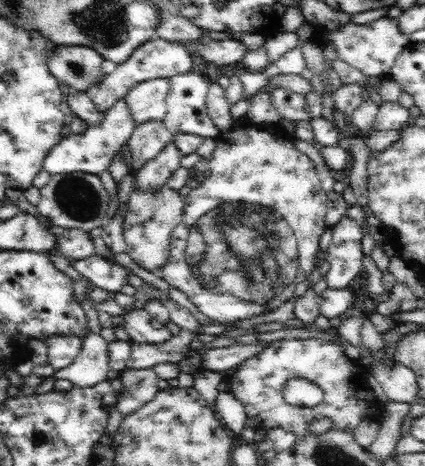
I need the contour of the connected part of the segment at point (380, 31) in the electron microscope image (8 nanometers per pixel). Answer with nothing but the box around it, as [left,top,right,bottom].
[310,16,409,77]

